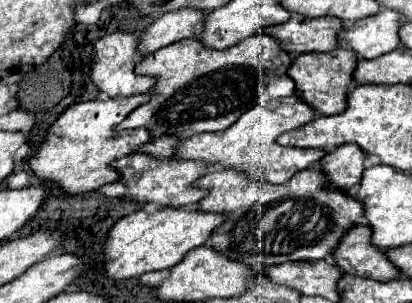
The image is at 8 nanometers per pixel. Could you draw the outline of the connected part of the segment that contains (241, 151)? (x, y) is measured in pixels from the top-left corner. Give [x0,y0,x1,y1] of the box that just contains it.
[176,93,326,184]

